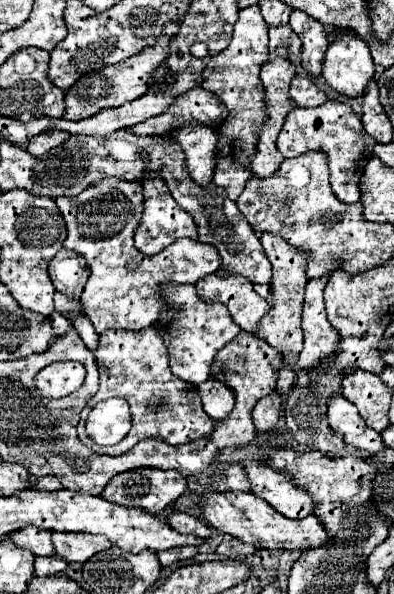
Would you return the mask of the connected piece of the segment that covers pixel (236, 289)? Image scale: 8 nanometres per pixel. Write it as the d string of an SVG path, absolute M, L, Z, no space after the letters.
M209 274L205 278L201 278L197 284L197 296L205 302L221 302L227 306L231 318L245 330L245 332L255 332L259 330L259 324L261 324L261 318L271 310L269 302L265 298L261 298L255 290L253 290L253 284L243 278L243 276L217 276L217 274Z

